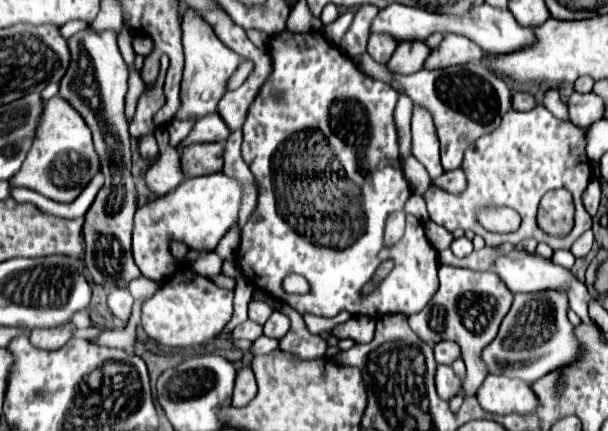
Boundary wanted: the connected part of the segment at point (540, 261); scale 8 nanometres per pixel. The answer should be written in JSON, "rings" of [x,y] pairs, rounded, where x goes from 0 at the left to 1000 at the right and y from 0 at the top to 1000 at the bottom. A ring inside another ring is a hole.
{"rings":[[[845,580],[832,594],[822,594],[813,613],[813,631],[822,636],[822,645],[829,650],[829,659],[842,673],[842,677],[891,677],[891,673],[918,673],[918,677],[931,677],[938,717],[942,719],[961,749],[974,749],[967,738],[967,701],[970,701],[970,677],[964,668],[961,654],[954,654],[938,626],[914,617],[908,603],[898,603],[885,589],[868,589],[862,580]]]}

